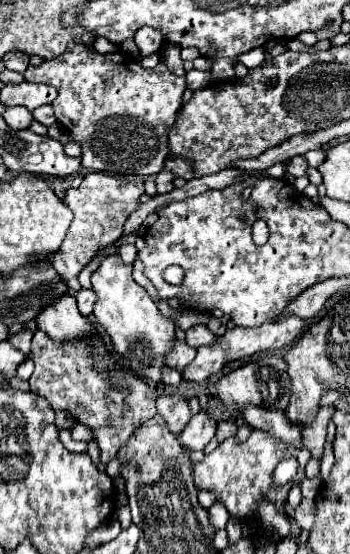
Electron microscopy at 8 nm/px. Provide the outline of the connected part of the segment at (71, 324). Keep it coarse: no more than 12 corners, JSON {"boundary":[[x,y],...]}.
{"boundary":[[63,296],[35,316],[55,342],[85,338],[95,328]]}

